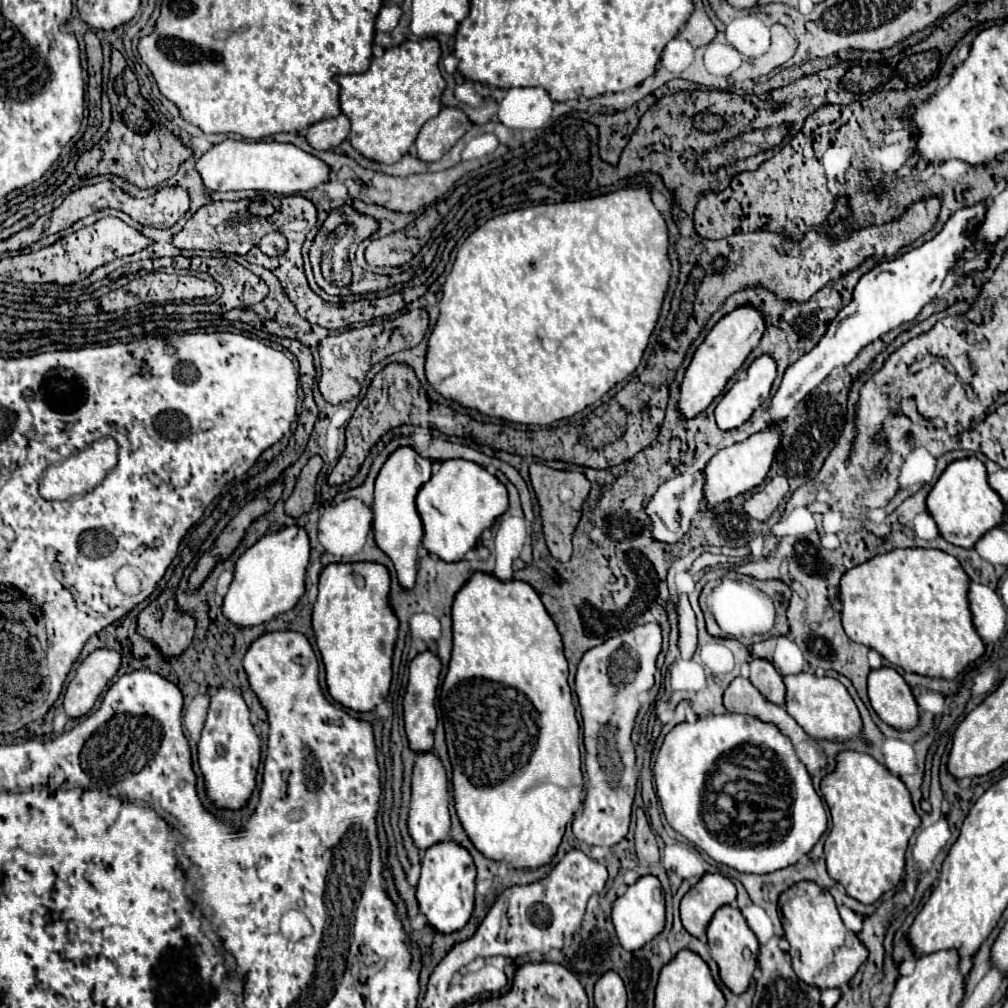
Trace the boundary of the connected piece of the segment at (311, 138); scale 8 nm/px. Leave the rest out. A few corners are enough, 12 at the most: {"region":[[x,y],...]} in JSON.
{"region":[[340,114],[310,126],[306,140],[332,150],[348,138],[350,120]]}

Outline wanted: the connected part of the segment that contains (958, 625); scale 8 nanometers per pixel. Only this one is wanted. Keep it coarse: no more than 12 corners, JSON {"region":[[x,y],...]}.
{"region":[[898,548],[842,576],[842,626],[904,672],[986,652],[954,556]]}

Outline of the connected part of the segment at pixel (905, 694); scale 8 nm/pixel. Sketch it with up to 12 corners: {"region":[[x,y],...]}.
{"region":[[894,668],[872,670],[868,696],[896,730],[918,724],[918,704]]}

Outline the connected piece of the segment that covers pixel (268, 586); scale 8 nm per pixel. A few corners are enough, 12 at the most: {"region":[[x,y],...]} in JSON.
{"region":[[262,536],[236,560],[222,602],[238,628],[304,594],[308,536]]}

